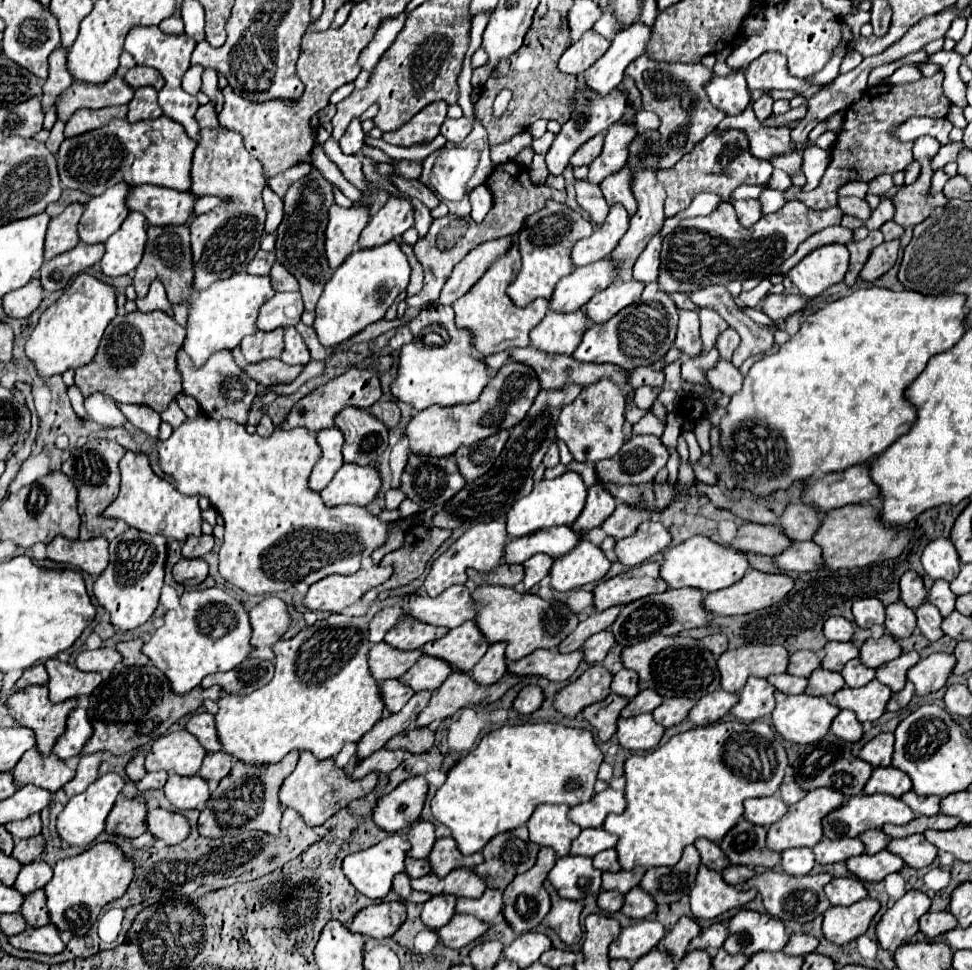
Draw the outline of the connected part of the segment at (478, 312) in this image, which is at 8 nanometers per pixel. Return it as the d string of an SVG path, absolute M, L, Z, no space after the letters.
M512 234L512 246L508 252L498 258L486 272L484 276L470 288L468 294L464 294L460 300L454 302L454 312L456 312L456 324L460 330L468 330L472 336L474 348L482 356L490 356L494 352L504 352L510 348L524 348L528 346L530 330L540 324L540 320L546 316L550 301L539 298L534 300L525 308L518 308L508 300L506 288L512 282L512 278L520 272L520 252L518 252L518 234Z

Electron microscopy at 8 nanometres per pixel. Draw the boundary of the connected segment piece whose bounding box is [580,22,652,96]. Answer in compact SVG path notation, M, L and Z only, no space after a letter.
M636 22L622 32L616 34L610 48L602 58L598 58L580 78L584 80L586 88L596 92L598 96L610 94L616 84L620 82L626 66L644 54L646 44L650 40L652 30L642 22Z

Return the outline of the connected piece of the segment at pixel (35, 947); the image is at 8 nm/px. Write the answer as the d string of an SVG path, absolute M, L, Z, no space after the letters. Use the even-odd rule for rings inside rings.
M48 924L42 928L28 926L24 932L8 938L8 942L18 950L28 950L38 954L60 954L64 950L64 944L54 924Z

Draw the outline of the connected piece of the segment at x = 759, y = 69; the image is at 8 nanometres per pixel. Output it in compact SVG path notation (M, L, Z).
M766 52L760 58L756 58L750 68L744 72L746 80L748 80L748 88L756 90L774 90L774 88L782 88L782 90L798 90L802 92L804 98L810 98L812 92L820 90L822 86L810 86L800 78L794 78L788 74L787 59L780 52Z

